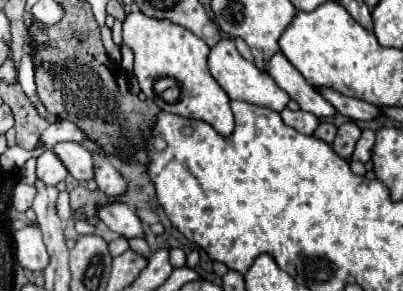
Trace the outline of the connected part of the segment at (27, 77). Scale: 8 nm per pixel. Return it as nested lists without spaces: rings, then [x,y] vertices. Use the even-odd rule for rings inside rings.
[[[26,43],[24,49],[22,49],[22,63],[20,63],[20,85],[26,93],[26,97],[30,99],[30,103],[36,107],[38,115],[42,119],[48,117],[48,111],[44,109],[42,101],[38,99],[38,93],[36,93],[36,83],[34,83],[34,63],[32,63],[32,47]]]

